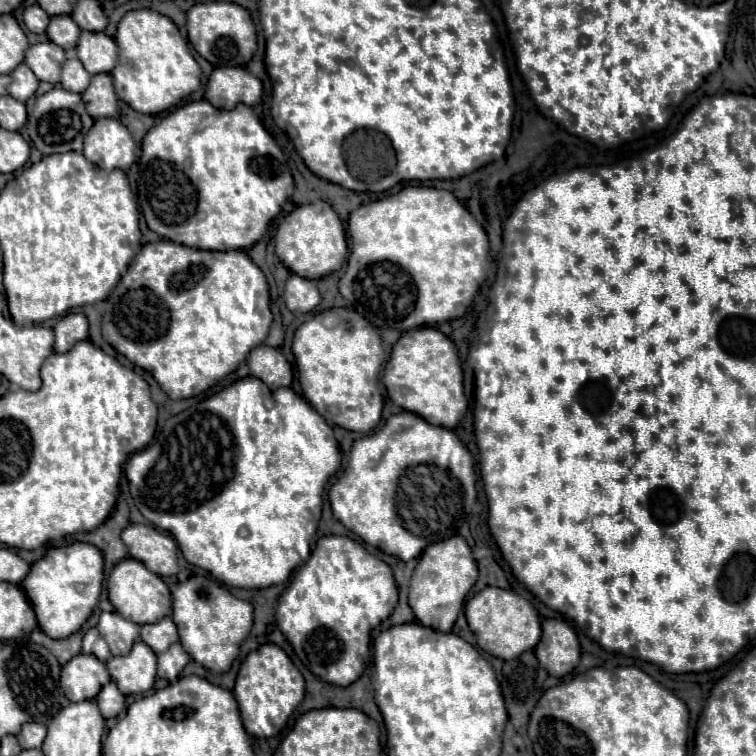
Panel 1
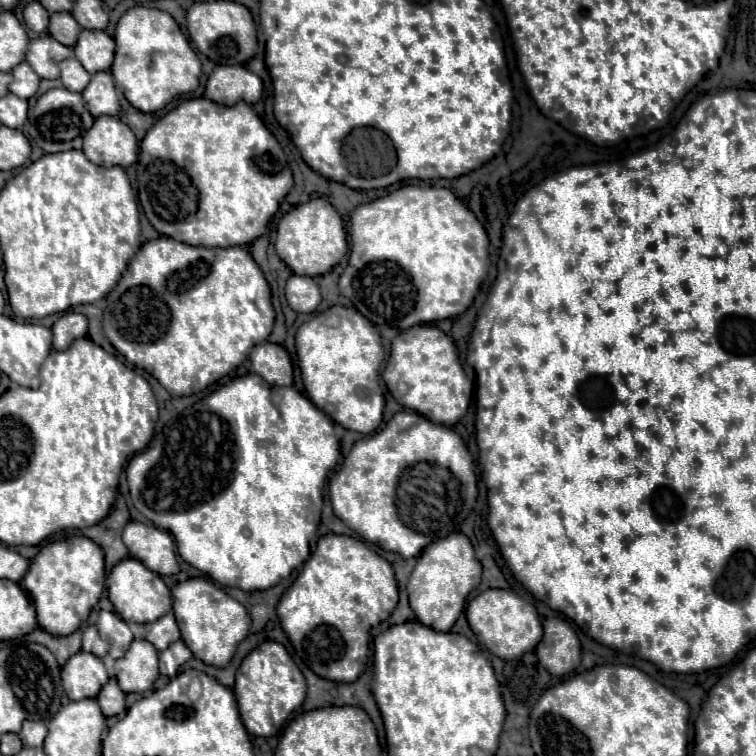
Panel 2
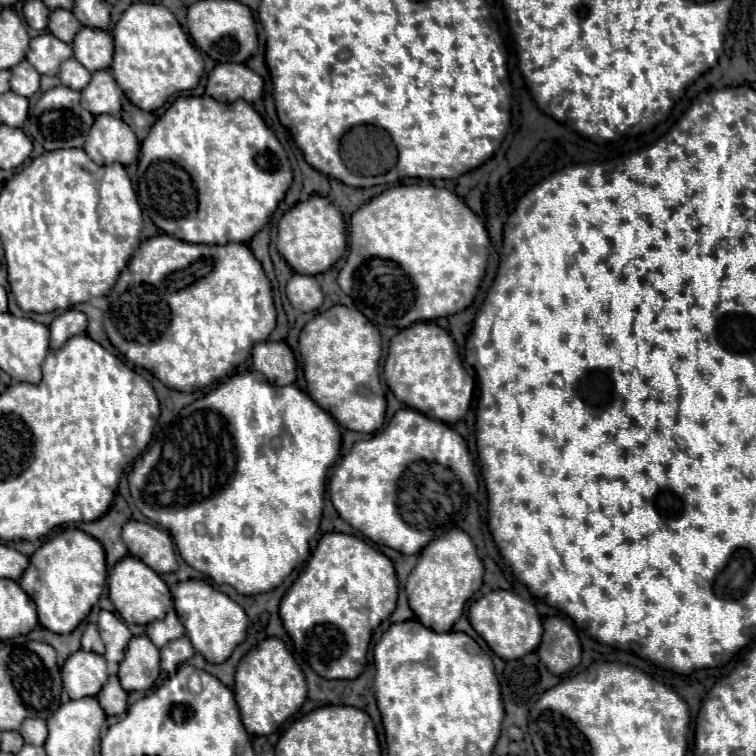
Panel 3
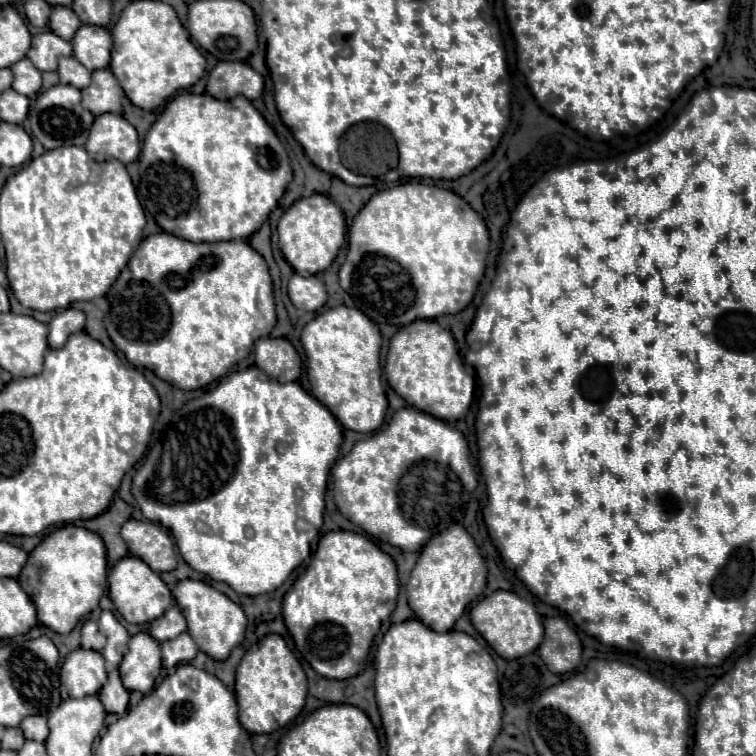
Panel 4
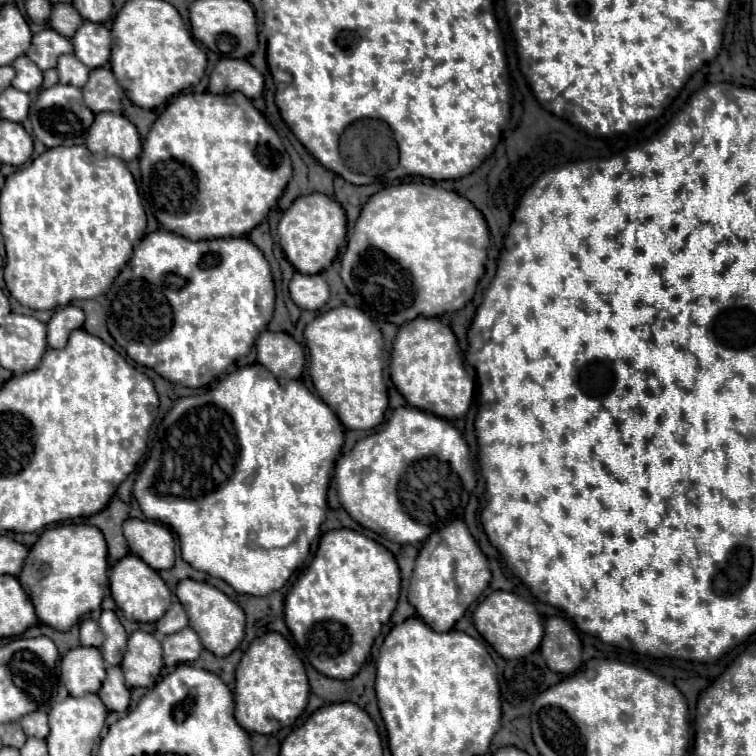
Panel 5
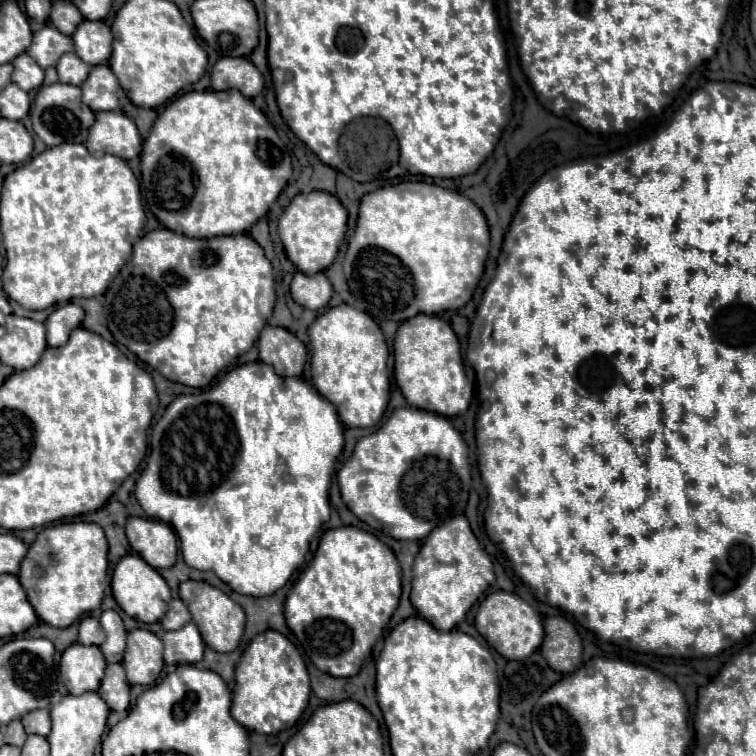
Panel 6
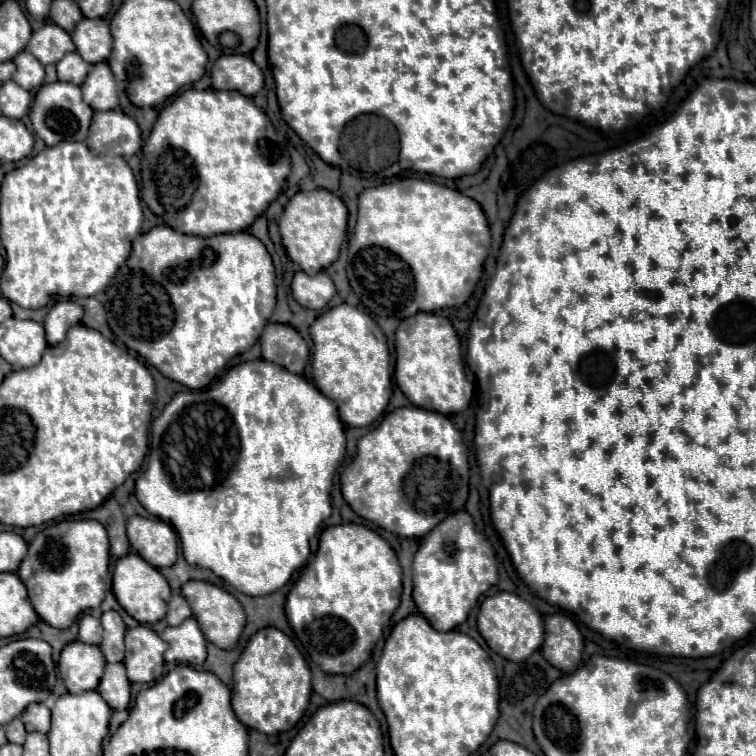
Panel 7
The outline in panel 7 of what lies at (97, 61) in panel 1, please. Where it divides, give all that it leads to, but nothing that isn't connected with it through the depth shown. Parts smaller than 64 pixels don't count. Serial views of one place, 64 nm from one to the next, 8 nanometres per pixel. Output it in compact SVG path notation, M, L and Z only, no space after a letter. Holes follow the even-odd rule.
M82 18L72 32L72 40L76 44L76 52L90 64L106 62L112 50L112 34L106 20L88 20Z

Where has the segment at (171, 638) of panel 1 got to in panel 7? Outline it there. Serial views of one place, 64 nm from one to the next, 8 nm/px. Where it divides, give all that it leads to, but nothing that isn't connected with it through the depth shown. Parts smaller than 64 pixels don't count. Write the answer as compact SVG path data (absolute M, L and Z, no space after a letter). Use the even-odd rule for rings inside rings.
M178 594L178 596L172 596L170 604L168 604L168 614L166 614L166 622L168 626L176 626L176 624L182 624L188 616L192 616L192 610L188 606L188 602Z

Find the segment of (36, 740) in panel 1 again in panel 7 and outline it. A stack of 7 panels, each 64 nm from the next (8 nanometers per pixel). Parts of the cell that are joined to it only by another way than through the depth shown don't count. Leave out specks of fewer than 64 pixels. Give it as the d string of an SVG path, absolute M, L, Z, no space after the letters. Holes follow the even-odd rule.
M30 704L20 716L28 732L44 732L50 730L50 710L46 704Z

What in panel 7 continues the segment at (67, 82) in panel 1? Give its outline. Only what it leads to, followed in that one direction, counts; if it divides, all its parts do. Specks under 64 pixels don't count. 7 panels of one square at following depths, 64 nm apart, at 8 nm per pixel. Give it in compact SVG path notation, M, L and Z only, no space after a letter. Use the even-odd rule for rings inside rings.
M68 52L58 64L56 64L56 70L58 70L58 80L64 80L64 82L70 82L70 84L82 84L88 70L90 70L90 64L80 60L80 54L78 52Z

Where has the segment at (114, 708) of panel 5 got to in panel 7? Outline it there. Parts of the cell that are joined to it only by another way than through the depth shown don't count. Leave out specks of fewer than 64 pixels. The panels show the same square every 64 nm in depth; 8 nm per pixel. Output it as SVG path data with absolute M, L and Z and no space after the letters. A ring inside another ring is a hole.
M106 664L98 692L112 710L126 710L128 708L130 680L126 678L124 664Z

